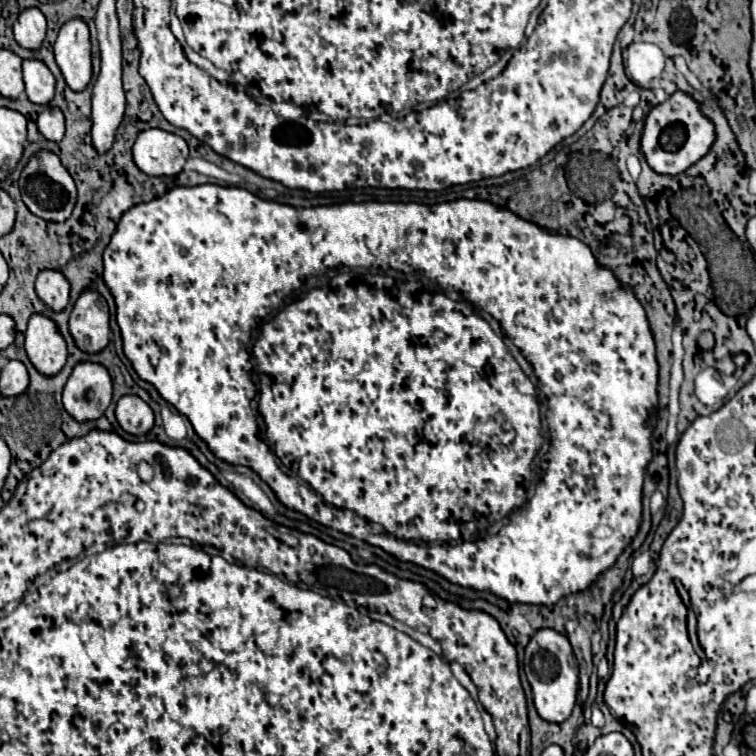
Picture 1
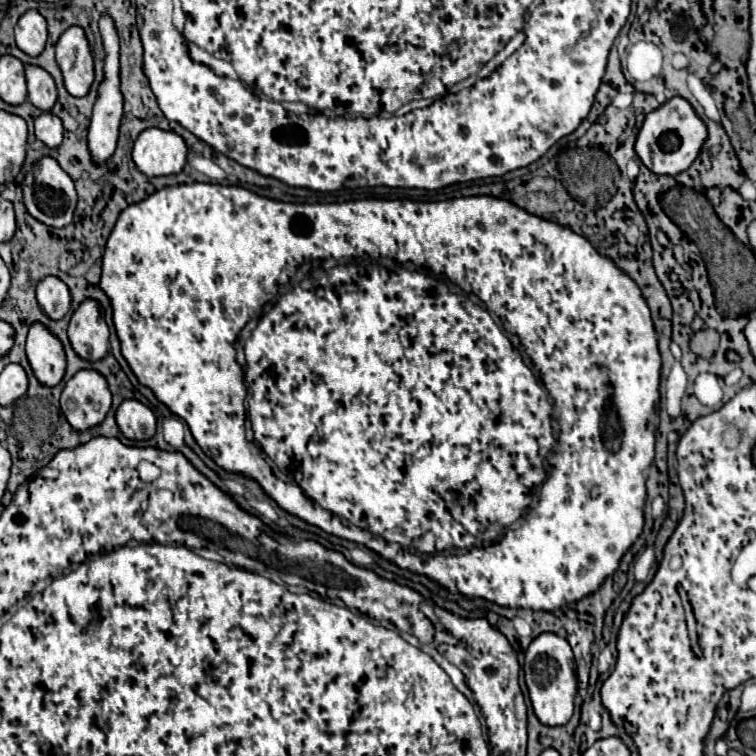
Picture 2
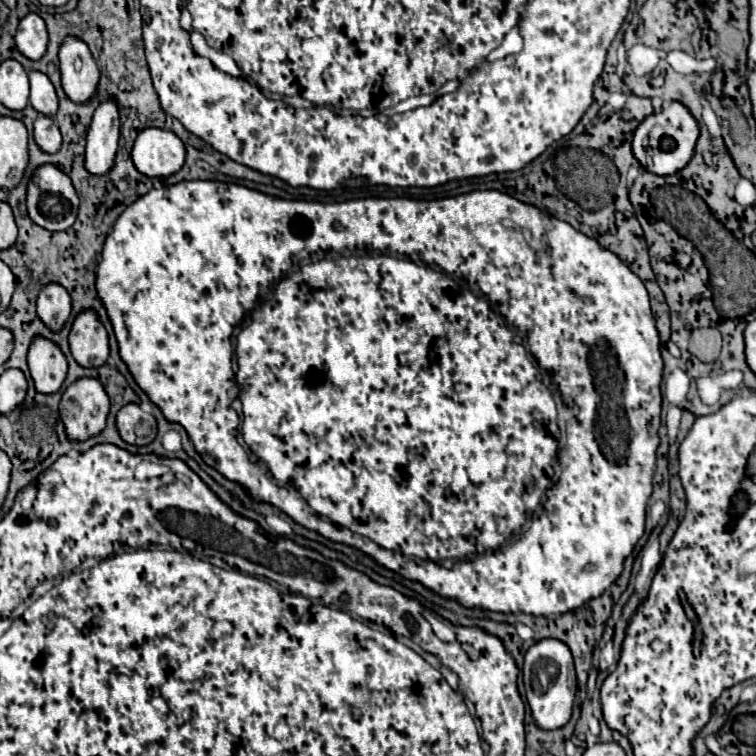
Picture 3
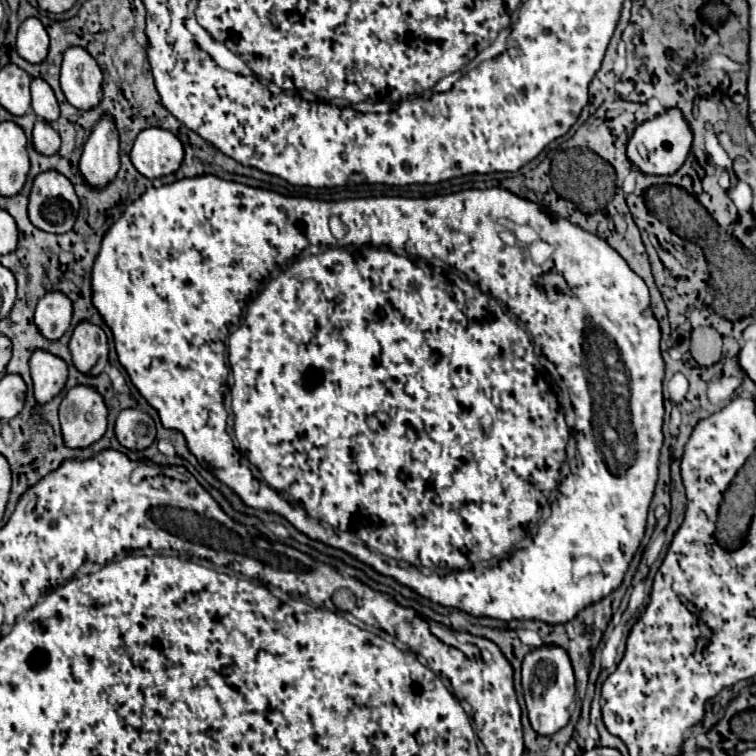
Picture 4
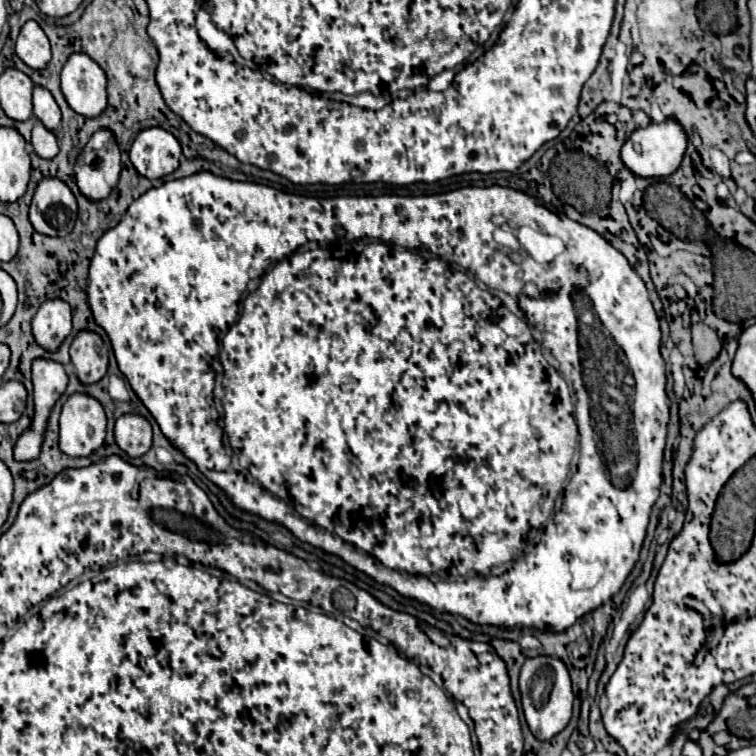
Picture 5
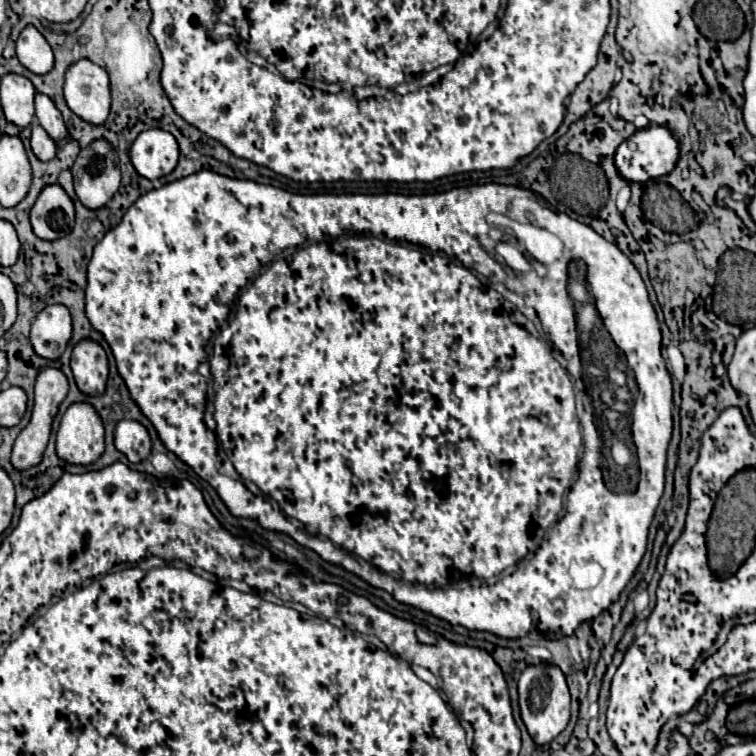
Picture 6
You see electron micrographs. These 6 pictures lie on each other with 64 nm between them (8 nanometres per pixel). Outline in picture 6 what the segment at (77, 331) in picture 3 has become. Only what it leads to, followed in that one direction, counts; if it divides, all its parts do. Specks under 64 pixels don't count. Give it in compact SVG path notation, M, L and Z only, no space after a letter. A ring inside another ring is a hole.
M82 340L78 346L74 346L70 368L82 394L98 396L106 390L108 360L100 344L92 340Z

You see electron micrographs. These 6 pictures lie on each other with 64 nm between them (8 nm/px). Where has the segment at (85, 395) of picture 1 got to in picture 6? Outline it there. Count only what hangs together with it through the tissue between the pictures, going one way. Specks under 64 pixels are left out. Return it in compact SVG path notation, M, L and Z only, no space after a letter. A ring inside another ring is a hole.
M72 404L58 428L56 454L68 464L94 464L104 454L104 424L90 404Z

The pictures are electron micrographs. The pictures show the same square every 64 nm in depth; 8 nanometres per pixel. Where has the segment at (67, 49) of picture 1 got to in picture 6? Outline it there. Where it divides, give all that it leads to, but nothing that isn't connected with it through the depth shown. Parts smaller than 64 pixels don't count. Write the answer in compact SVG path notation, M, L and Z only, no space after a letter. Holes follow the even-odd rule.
M78 60L66 72L64 98L76 116L102 126L110 114L108 72L90 60Z

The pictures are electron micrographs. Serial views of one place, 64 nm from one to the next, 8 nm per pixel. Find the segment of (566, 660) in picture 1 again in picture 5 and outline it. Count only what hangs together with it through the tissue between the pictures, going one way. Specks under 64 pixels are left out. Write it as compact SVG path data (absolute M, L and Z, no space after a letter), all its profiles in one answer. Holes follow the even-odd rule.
M538 656L524 662L520 670L520 694L522 694L522 710L528 722L530 732L538 740L552 740L558 732L562 732L572 716L572 686L570 676L562 660L552 656Z

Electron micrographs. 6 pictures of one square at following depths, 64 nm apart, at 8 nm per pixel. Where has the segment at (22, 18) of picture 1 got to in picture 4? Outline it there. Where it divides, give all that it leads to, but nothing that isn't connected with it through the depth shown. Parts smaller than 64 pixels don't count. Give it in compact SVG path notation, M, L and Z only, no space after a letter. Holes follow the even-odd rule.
M26 18L20 24L16 50L30 64L40 64L46 60L46 56L48 56L48 34L46 34L46 30L38 18Z

